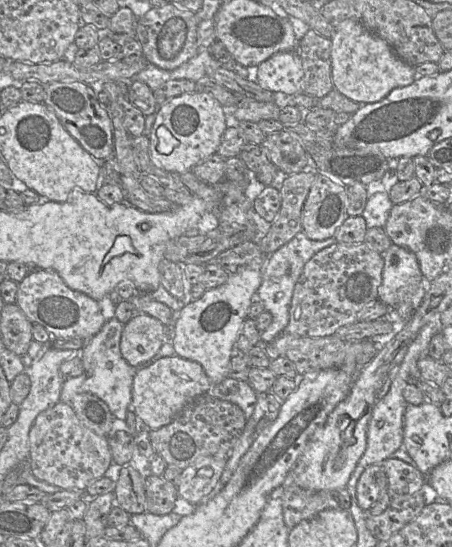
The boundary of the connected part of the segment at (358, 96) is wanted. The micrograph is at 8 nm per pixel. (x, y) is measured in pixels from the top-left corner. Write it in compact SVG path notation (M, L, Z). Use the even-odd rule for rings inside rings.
M356 19L334 24L331 41L333 87L353 101L361 104L377 102L392 89L410 85L417 78L413 66L402 60L384 39Z

